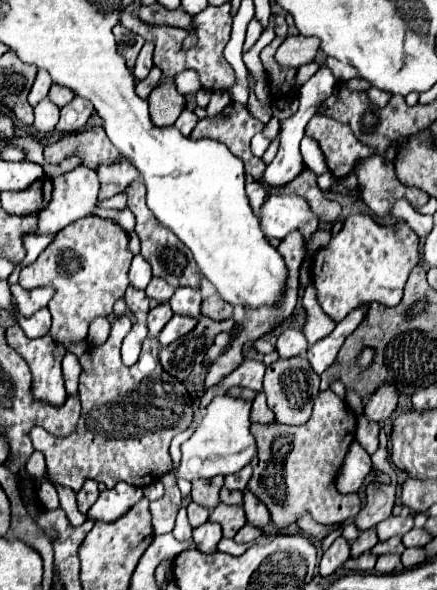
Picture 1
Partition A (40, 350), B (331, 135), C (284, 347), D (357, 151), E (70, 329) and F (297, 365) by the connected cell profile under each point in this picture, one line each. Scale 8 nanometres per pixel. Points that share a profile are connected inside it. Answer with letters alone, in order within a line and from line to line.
A
B D
C
E
F

